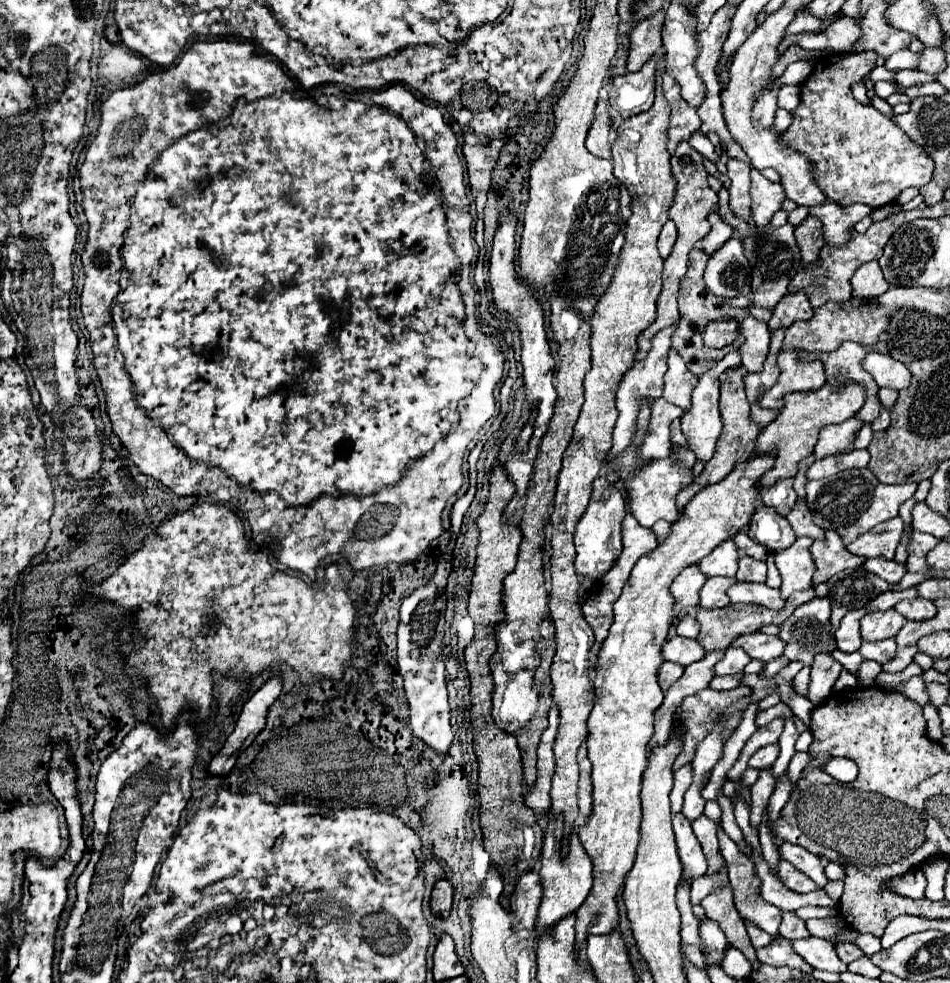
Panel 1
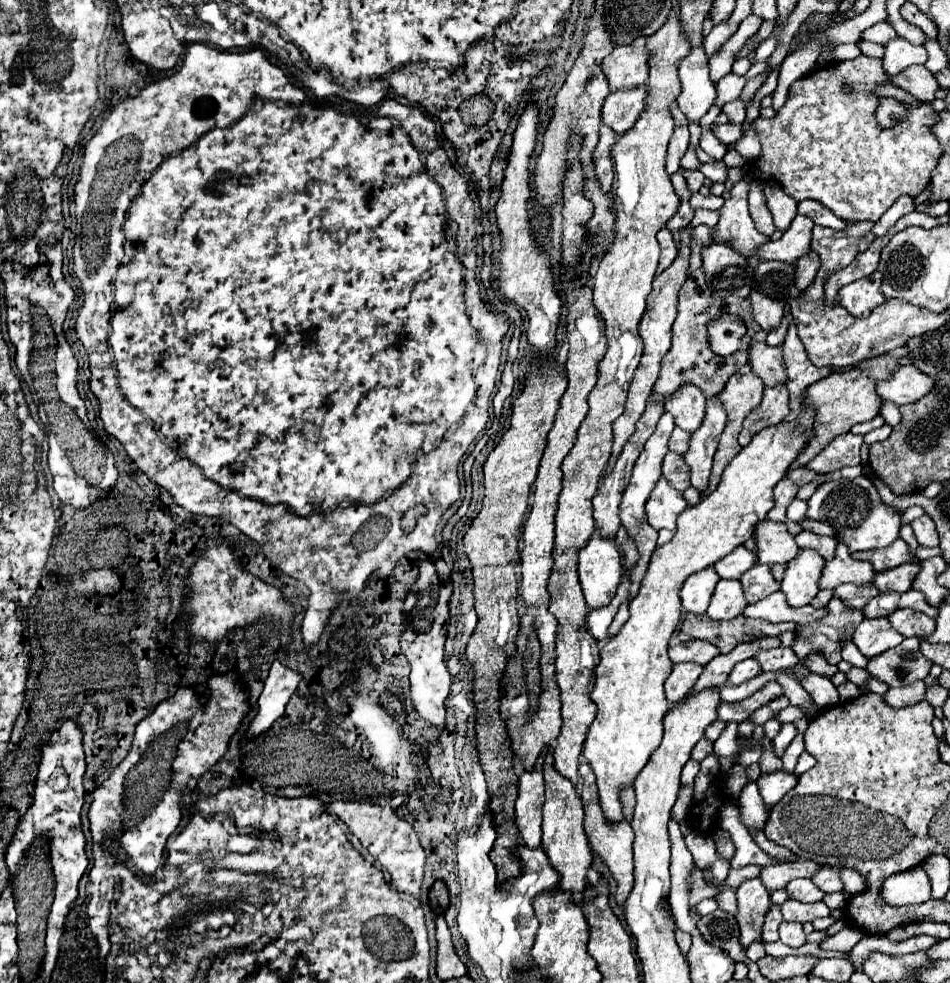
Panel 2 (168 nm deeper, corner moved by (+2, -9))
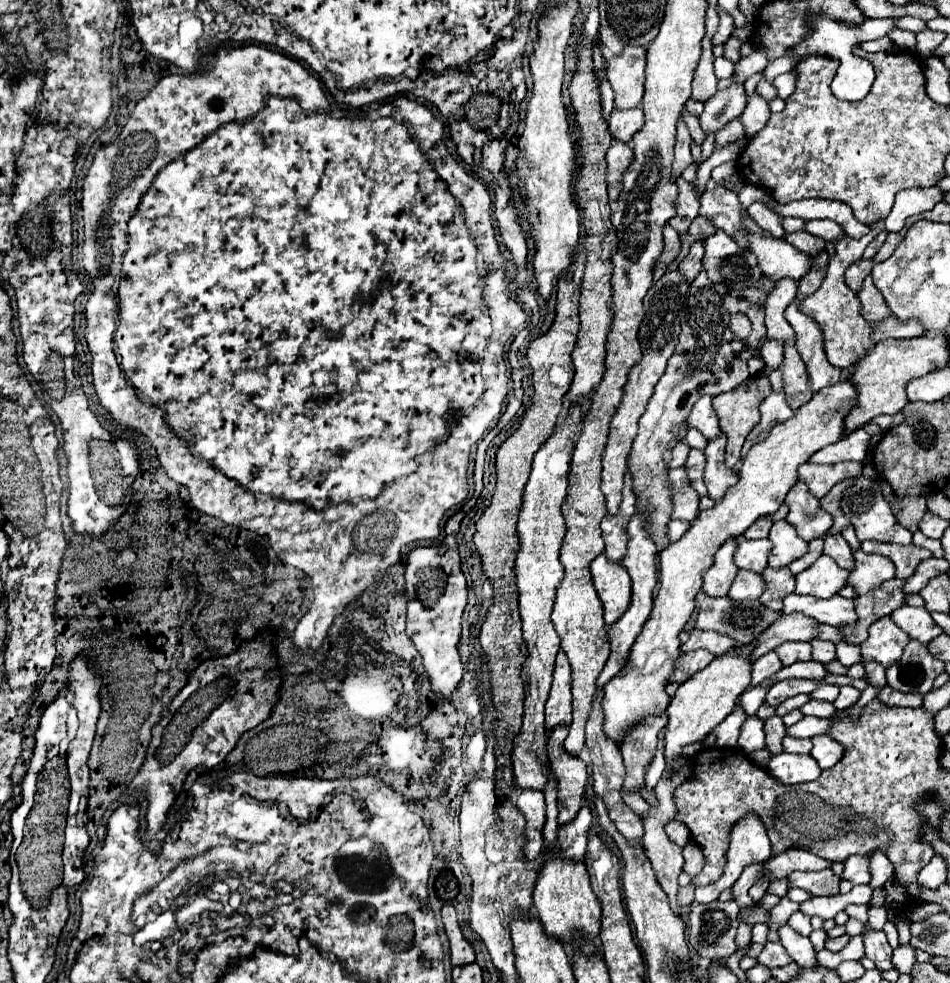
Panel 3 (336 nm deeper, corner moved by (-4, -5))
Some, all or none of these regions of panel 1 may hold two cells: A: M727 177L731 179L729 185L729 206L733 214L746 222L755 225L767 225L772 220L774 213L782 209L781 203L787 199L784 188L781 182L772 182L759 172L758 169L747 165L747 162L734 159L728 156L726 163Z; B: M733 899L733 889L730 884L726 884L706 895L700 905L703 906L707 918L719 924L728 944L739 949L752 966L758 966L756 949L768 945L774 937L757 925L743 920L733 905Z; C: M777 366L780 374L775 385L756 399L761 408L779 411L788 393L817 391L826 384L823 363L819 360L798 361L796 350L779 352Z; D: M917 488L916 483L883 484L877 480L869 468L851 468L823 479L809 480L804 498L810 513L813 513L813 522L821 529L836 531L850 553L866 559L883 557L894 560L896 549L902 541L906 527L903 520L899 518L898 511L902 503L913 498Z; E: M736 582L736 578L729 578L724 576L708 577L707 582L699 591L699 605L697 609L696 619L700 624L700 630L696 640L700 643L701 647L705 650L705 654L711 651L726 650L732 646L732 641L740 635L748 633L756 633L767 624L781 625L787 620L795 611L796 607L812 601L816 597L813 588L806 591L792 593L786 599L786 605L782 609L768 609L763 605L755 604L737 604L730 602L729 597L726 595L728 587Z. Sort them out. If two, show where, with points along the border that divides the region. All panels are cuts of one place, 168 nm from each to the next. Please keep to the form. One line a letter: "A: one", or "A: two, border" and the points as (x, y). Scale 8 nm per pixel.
A: two, border (751, 167), (749, 169), (751, 222)
B: two, border (744, 920), (744, 927), (755, 950)
C: one
D: two, border (897, 516), (875, 524), (846, 546)
E: two, border (730, 602), (720, 607), (698, 608)

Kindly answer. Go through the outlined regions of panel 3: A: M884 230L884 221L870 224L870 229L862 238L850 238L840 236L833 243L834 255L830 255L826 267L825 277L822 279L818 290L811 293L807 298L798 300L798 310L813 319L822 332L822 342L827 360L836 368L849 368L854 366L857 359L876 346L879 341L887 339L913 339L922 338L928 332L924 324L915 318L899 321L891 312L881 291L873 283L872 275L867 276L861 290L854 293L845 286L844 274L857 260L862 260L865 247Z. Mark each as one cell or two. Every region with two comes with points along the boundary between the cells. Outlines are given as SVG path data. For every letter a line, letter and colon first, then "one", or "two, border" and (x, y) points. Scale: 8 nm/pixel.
A: two, border (856, 293), (859, 312), (865, 319), (877, 320), (892, 313)

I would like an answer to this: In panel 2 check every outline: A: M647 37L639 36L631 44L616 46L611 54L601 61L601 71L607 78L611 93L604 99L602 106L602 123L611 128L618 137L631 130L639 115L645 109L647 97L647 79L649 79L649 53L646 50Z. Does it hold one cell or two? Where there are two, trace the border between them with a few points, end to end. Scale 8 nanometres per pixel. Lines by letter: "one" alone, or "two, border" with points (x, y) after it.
A: two, border (645, 85), (621, 88), (611, 92)

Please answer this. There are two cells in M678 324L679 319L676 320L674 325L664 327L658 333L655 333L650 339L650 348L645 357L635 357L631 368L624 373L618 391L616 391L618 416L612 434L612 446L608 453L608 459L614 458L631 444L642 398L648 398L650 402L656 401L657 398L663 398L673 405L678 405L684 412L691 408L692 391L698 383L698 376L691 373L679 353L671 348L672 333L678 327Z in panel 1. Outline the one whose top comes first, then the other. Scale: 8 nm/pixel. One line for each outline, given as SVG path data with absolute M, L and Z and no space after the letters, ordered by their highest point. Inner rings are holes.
M679 319L674 325L664 327L655 333L650 339L650 348L644 358L634 358L631 368L624 373L622 381L616 391L616 408L618 412L612 434L612 446L608 453L608 459L614 458L619 452L624 451L631 444L632 437L636 430L636 419L639 411L640 400L650 399L650 402L662 398L664 388L664 376L667 371L668 352L671 348L672 333L678 327Z
M672 348L668 352L667 366L662 398L687 412L691 408L692 391L698 383L698 376L691 373L679 353Z

